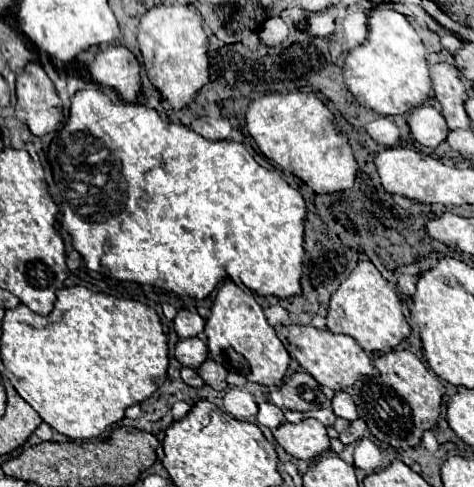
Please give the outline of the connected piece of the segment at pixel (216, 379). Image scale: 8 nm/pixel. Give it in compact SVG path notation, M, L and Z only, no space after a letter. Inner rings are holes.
M207 359L197 373L199 373L201 379L203 379L209 387L213 387L215 391L227 389L227 381L225 381L227 371L225 371L221 365L217 365L213 359Z

